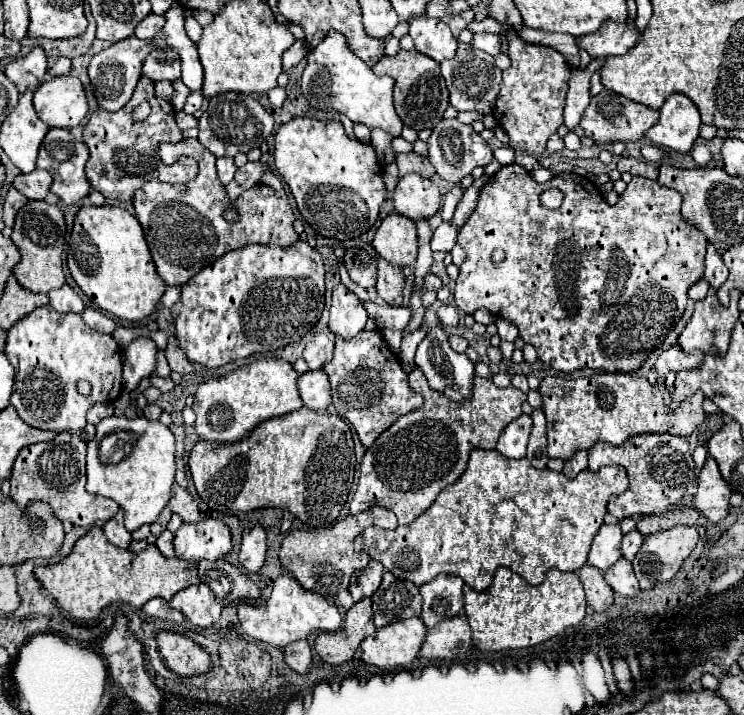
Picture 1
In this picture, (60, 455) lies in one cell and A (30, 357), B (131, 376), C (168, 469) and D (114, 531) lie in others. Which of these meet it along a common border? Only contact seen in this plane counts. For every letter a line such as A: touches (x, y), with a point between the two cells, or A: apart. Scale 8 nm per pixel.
A: touches (68, 430)
B: apart
C: touches (86, 482)
D: touches (113, 516)

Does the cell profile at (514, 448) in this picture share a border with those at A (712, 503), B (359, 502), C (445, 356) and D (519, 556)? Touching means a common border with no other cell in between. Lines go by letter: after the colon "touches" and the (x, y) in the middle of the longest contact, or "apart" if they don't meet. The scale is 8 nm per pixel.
A: apart
B: touches (503, 429)
C: apart
D: touches (507, 456)

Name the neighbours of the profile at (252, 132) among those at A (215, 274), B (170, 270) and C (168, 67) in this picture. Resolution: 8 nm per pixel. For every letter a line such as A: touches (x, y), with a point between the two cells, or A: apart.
A: apart
B: touches (206, 148)
C: apart

